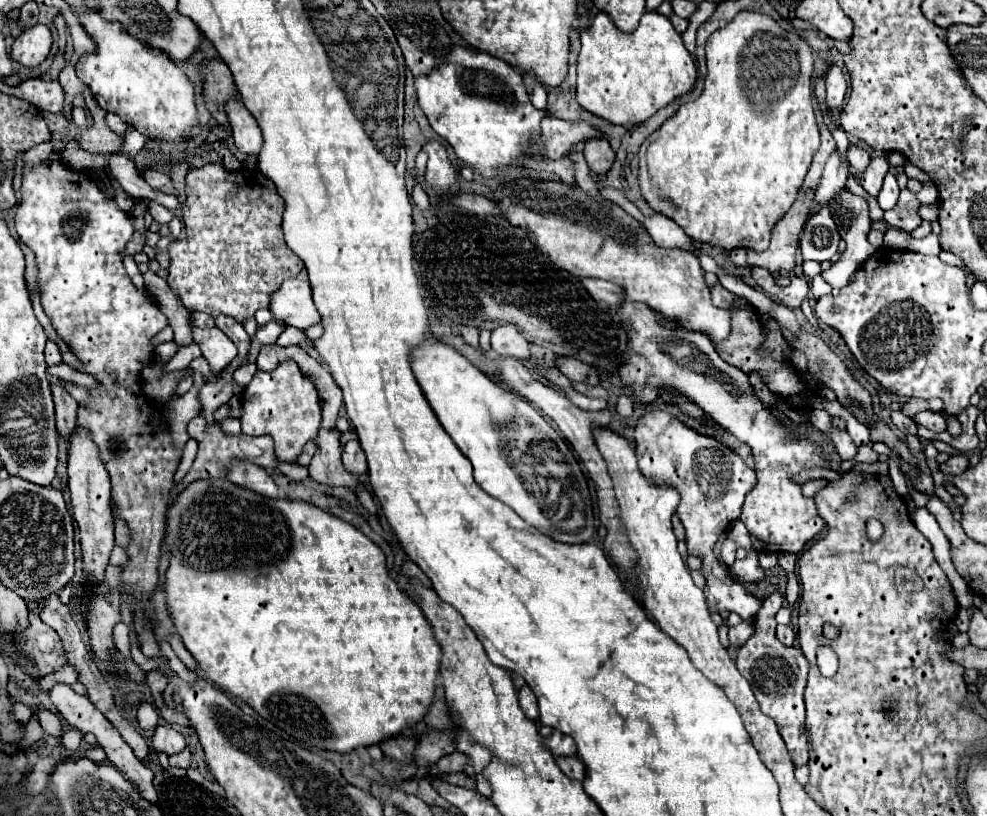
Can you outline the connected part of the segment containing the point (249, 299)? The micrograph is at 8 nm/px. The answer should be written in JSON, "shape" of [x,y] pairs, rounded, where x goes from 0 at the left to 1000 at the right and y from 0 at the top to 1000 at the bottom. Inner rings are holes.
{"shape":[[[208,202],[204,207],[194,207],[191,214],[189,214],[189,246],[187,251],[184,251],[184,270],[189,283],[189,292],[187,295],[175,295],[169,305],[171,310],[171,347],[179,349],[179,359],[185,369],[185,374],[198,384],[198,381],[206,381],[206,384],[212,384],[212,386],[220,386],[220,384],[228,384],[228,386],[234,386],[236,391],[240,391],[242,396],[248,396],[250,391],[254,391],[258,386],[258,381],[262,379],[273,379],[273,369],[275,369],[275,362],[285,352],[285,347],[289,342],[295,342],[295,339],[301,339],[303,332],[307,330],[307,320],[289,300],[289,293],[287,293],[287,283],[285,283],[285,266],[287,266],[287,259],[289,259],[289,251],[287,251],[287,241],[281,237],[281,229],[268,217],[264,214],[262,210],[244,210],[244,212],[232,212],[228,210],[226,202]]]}

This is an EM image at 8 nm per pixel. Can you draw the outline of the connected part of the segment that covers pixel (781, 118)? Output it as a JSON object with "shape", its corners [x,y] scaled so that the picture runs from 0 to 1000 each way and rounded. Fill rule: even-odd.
{"shape":[[[751,13],[747,16],[747,21],[743,26],[739,26],[733,36],[724,38],[718,50],[716,50],[716,94],[714,94],[714,107],[712,114],[708,116],[708,121],[704,121],[702,126],[694,126],[686,134],[686,138],[676,146],[670,158],[666,158],[658,170],[656,170],[656,183],[653,183],[653,195],[656,195],[656,207],[660,212],[662,227],[666,229],[668,239],[656,239],[653,244],[658,246],[658,251],[662,251],[662,256],[676,261],[686,276],[690,276],[694,281],[694,286],[706,295],[712,298],[722,298],[730,305],[745,305],[745,303],[757,303],[757,305],[767,305],[773,308],[779,300],[779,290],[781,290],[781,281],[783,276],[795,263],[795,259],[801,254],[801,249],[807,241],[807,234],[814,227],[814,219],[820,210],[822,195],[826,190],[826,185],[830,183],[830,156],[826,148],[826,138],[824,138],[824,126],[822,126],[822,92],[824,92],[824,77],[826,77],[826,65],[820,58],[820,53],[810,45],[805,38],[797,38],[793,36],[783,21],[775,18],[775,16],[763,16],[763,13]]]}

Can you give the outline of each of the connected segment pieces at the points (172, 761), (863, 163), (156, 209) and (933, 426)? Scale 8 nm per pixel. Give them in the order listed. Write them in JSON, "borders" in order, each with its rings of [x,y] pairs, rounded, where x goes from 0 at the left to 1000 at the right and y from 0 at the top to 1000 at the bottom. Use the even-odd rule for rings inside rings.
{"borders":[[[[185,918],[183,923],[173,925],[173,928],[171,928],[171,938],[173,938],[173,940],[191,942],[191,938],[194,938],[194,920],[191,920],[191,918]]],[[[862,178],[860,185],[858,185],[858,195],[860,195],[862,205],[866,205],[868,210],[872,210],[872,207],[876,207],[880,202],[882,192],[880,192],[880,188],[876,183],[872,183],[868,178]]],[[[151,246],[151,261],[155,263],[155,268],[159,271],[159,273],[171,273],[173,271],[173,266],[175,266],[175,261],[171,259],[171,256],[167,256],[165,251],[159,251],[159,249],[153,249]]],[[[933,504],[933,506],[929,506],[929,509],[925,511],[925,516],[927,516],[929,521],[935,521],[935,523],[947,528],[947,531],[957,528],[957,523],[959,523],[957,511],[951,509],[951,506],[945,506],[945,504]]]]}

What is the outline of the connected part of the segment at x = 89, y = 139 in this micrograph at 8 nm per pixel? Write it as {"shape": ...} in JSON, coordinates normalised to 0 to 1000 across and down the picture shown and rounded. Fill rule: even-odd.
{"shape":[[[86,104],[84,109],[84,121],[86,121],[86,129],[90,134],[90,138],[94,141],[96,151],[94,156],[90,158],[84,158],[82,163],[82,180],[86,185],[92,185],[92,188],[112,188],[112,185],[121,185],[123,175],[125,175],[125,168],[121,168],[119,163],[114,163],[108,153],[106,153],[106,136],[98,129],[96,119],[92,116],[92,109]]]}

